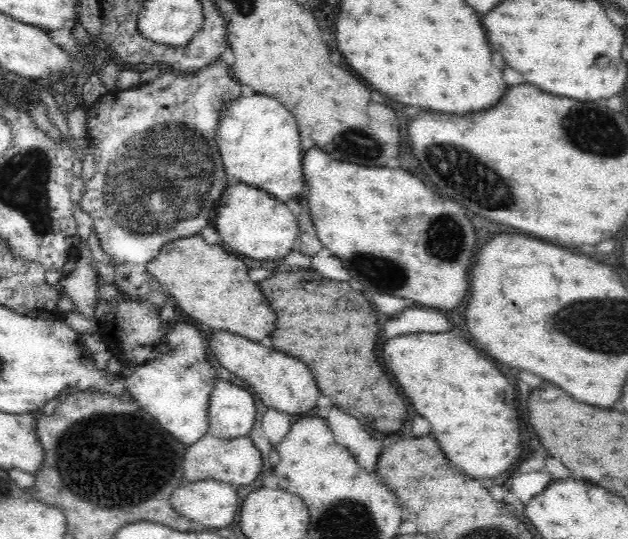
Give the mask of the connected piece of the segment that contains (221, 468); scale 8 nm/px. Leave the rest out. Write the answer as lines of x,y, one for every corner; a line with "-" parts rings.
207,433
200,437
200,440
196,440
196,444
188,446
184,456
184,478
190,482
213,478
223,483
234,482
244,486
259,478
262,470
260,451
254,447
252,439
248,436
222,440

